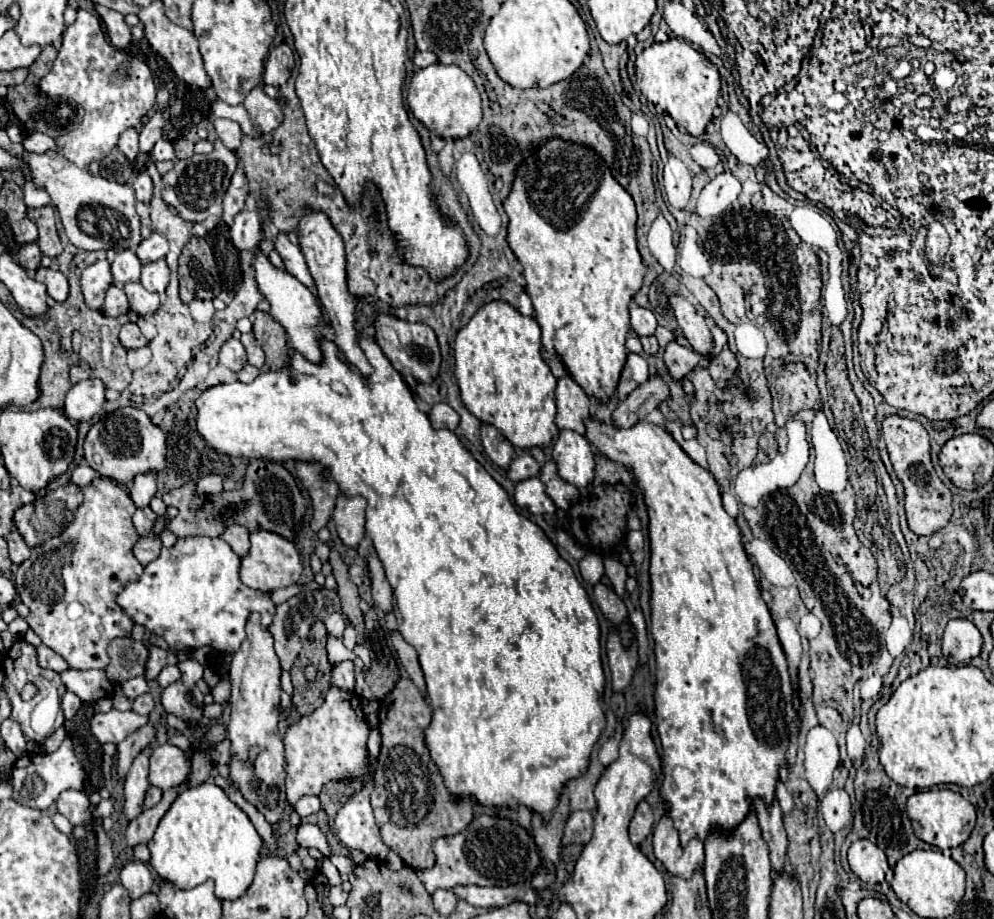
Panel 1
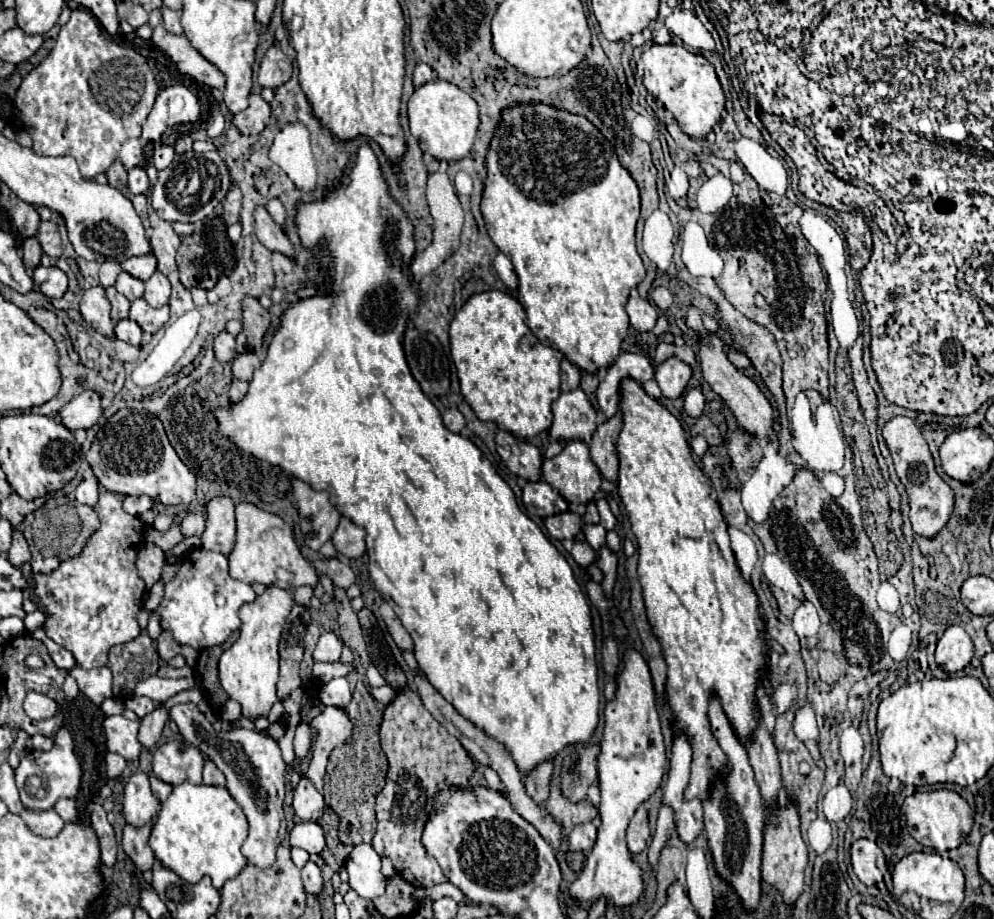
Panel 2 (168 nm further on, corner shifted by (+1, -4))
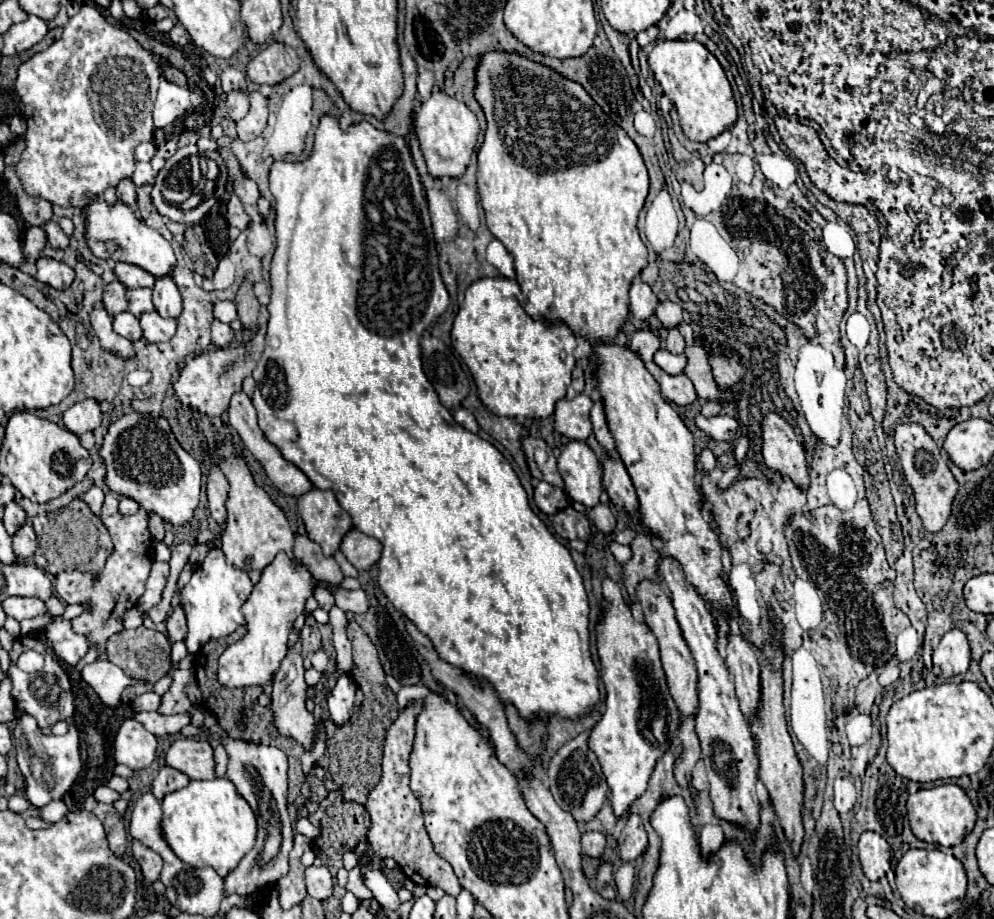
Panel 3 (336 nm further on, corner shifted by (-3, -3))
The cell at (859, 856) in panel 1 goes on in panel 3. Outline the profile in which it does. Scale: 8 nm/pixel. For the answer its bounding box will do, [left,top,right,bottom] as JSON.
[858,832,892,880]

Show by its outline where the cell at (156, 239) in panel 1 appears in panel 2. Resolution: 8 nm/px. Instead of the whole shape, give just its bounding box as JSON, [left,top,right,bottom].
[122,253,156,281]

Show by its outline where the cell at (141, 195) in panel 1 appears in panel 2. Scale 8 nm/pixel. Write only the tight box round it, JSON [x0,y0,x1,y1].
[128,167,148,195]

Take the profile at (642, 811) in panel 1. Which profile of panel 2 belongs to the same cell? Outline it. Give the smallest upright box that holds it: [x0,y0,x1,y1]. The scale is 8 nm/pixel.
[626,807,650,855]

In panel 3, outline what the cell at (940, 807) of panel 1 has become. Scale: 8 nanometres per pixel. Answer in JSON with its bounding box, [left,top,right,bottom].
[908,784,977,846]

